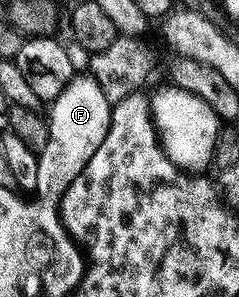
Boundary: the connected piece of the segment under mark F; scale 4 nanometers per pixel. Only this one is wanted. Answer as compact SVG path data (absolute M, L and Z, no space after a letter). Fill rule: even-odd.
M75 77L64 93L48 107L49 141L38 153L37 189L50 191L50 195L63 195L80 177L82 170L92 161L92 153L100 149L100 141L110 128L112 105L106 100L93 77Z

